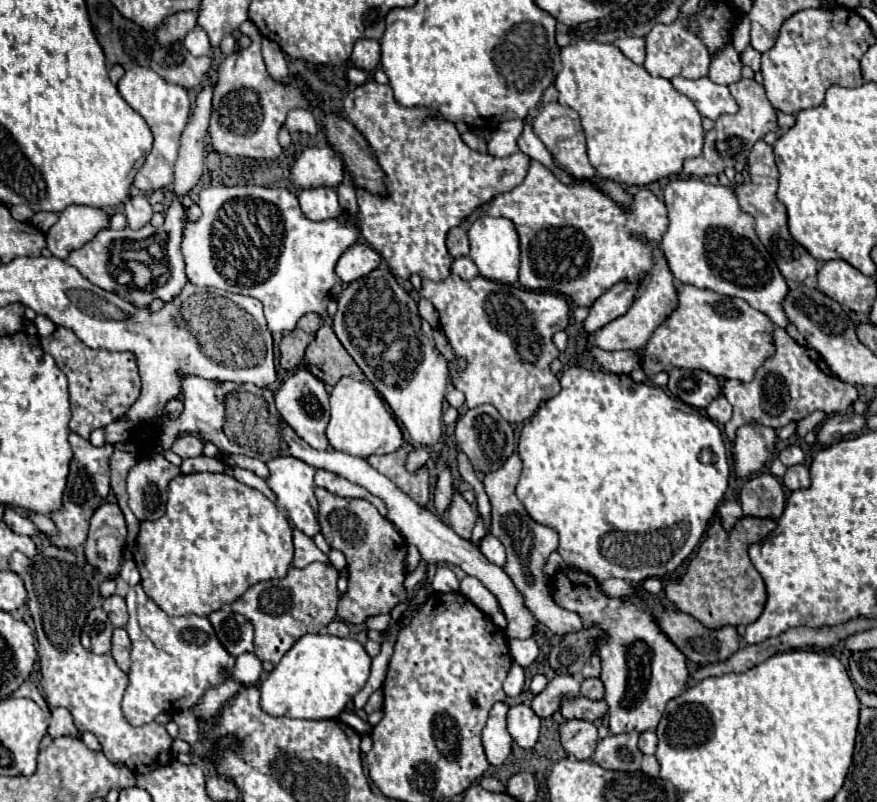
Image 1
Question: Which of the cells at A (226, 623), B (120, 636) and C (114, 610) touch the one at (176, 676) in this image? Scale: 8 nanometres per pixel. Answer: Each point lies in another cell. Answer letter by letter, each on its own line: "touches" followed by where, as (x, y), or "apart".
A: touches (219, 638)
B: touches (130, 647)
C: touches (126, 609)

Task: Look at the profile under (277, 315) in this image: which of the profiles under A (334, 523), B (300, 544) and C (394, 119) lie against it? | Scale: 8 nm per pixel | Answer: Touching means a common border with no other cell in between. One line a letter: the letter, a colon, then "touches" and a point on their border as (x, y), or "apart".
A: apart
B: apart
C: touches (357, 226)

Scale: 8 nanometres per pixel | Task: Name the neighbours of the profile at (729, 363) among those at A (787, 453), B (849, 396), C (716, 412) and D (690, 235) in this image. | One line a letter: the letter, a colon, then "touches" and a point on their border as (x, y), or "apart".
A: apart
B: touches (759, 365)
C: apart
D: touches (732, 297)

